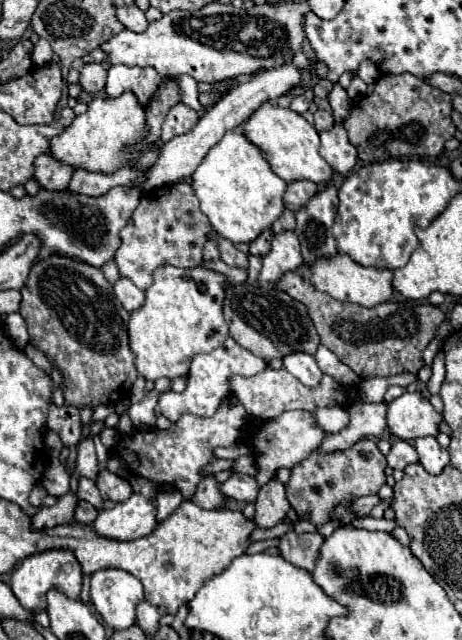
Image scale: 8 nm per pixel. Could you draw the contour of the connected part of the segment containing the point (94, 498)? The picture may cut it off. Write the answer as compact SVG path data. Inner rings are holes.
M81 479L81 481L79 481L77 497L83 499L83 501L89 501L97 511L103 509L103 499L101 499L101 495L99 495L99 489L97 489L95 481L91 481L91 479Z

